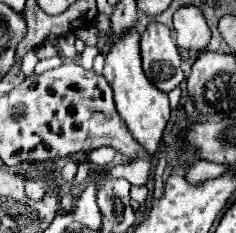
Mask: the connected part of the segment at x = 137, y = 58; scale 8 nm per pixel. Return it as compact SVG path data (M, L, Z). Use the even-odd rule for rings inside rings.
M129 28L121 36L115 36L113 44L111 44L111 48L109 48L107 56L105 56L103 76L107 78L107 82L111 84L111 88L115 92L117 112L127 122L129 132L153 156L157 152L157 146L159 146L159 140L163 136L165 124L167 124L167 120L171 116L171 108L169 108L167 94L157 90L149 82L149 78L143 74L139 40L141 40L141 36L139 36L139 32L135 28Z

